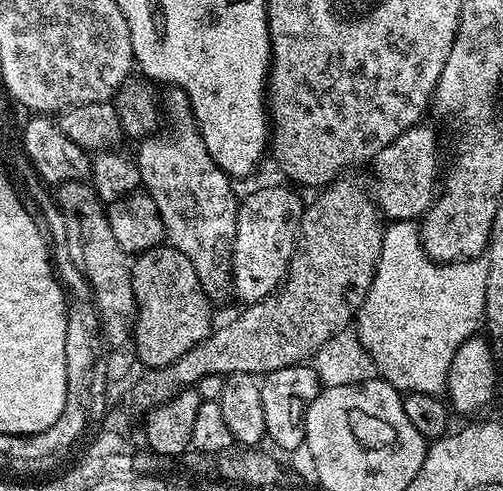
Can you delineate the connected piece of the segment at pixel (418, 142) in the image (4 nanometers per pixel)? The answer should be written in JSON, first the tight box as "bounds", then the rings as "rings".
{"bounds":[371,124,440,221],"rings":[[[418,124],[403,132],[371,162],[371,167],[381,175],[381,190],[375,194],[376,205],[388,221],[420,219],[434,204],[440,175],[437,136],[425,125]]]}

